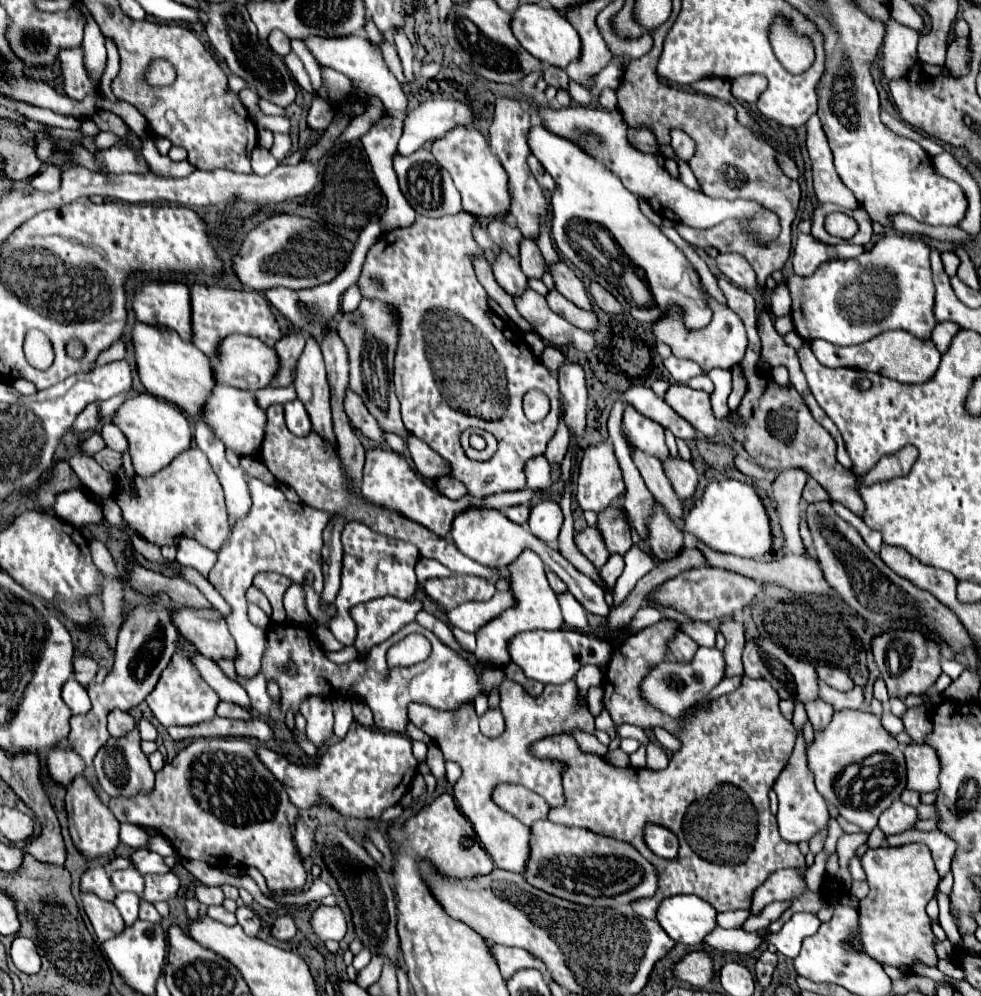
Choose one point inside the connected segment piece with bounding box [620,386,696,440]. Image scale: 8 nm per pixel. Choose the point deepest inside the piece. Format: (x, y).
(643, 399)

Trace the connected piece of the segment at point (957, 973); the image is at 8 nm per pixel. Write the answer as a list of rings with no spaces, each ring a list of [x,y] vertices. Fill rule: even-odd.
[[[938,960],[937,968],[945,975],[956,980],[964,980],[964,971],[952,960]]]

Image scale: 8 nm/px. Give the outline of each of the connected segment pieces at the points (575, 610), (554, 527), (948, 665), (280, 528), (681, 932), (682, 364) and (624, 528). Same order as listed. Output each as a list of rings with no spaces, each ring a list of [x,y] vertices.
[[[562,592],[556,594],[560,608],[562,608],[562,616],[568,628],[572,630],[586,630],[586,610],[582,608],[582,604],[578,604],[578,600],[574,600],[574,596],[570,596],[570,592]]]
[[[542,500],[530,510],[528,526],[530,526],[530,532],[536,538],[550,544],[550,542],[554,542],[558,538],[562,520],[564,518],[562,518],[560,506],[556,502],[552,502],[552,500]]]
[[[955,660],[942,661],[942,671],[952,680],[956,679],[964,670],[964,666]]]
[[[258,478],[248,481],[250,496],[252,496],[252,508],[250,514],[238,524],[232,526],[230,540],[224,544],[222,552],[218,552],[218,562],[210,570],[208,580],[214,588],[226,598],[226,602],[232,606],[232,614],[226,618],[228,628],[238,644],[238,660],[236,676],[238,678],[254,678],[260,672],[262,666],[262,654],[266,648],[266,634],[262,628],[250,624],[246,618],[246,590],[252,584],[252,578],[258,572],[278,572],[292,582],[298,584],[310,584],[314,592],[322,592],[322,530],[330,522],[330,514],[310,508],[302,502],[290,504],[282,490],[276,486],[267,485]]]
[[[696,896],[664,898],[656,910],[656,920],[662,930],[674,940],[688,946],[702,944],[702,936],[716,926],[716,912]]]
[[[671,355],[663,361],[665,368],[676,382],[686,384],[690,378],[704,374],[704,370],[691,360],[679,359]]]
[[[598,516],[598,530],[610,554],[624,556],[626,550],[630,550],[632,546],[630,528],[628,524],[622,524],[622,520],[610,520],[610,516]]]

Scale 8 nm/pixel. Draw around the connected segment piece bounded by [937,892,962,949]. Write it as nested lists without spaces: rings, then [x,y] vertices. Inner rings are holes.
[[[944,893],[937,894],[937,902],[939,907],[939,923],[945,931],[948,940],[955,948],[962,949],[962,939],[958,932],[958,928],[950,913],[950,897]]]

